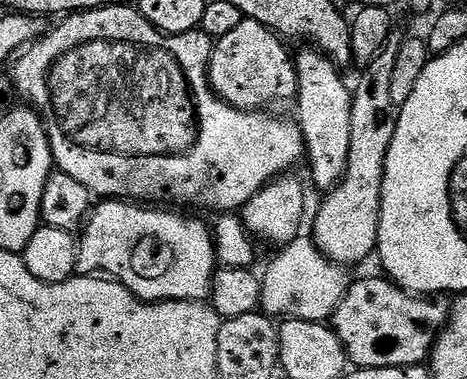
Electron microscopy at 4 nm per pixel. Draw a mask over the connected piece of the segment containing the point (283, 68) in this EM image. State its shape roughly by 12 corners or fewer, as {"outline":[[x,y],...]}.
{"outline":[[245,19],[212,50],[208,79],[235,109],[296,96],[293,54]]}

